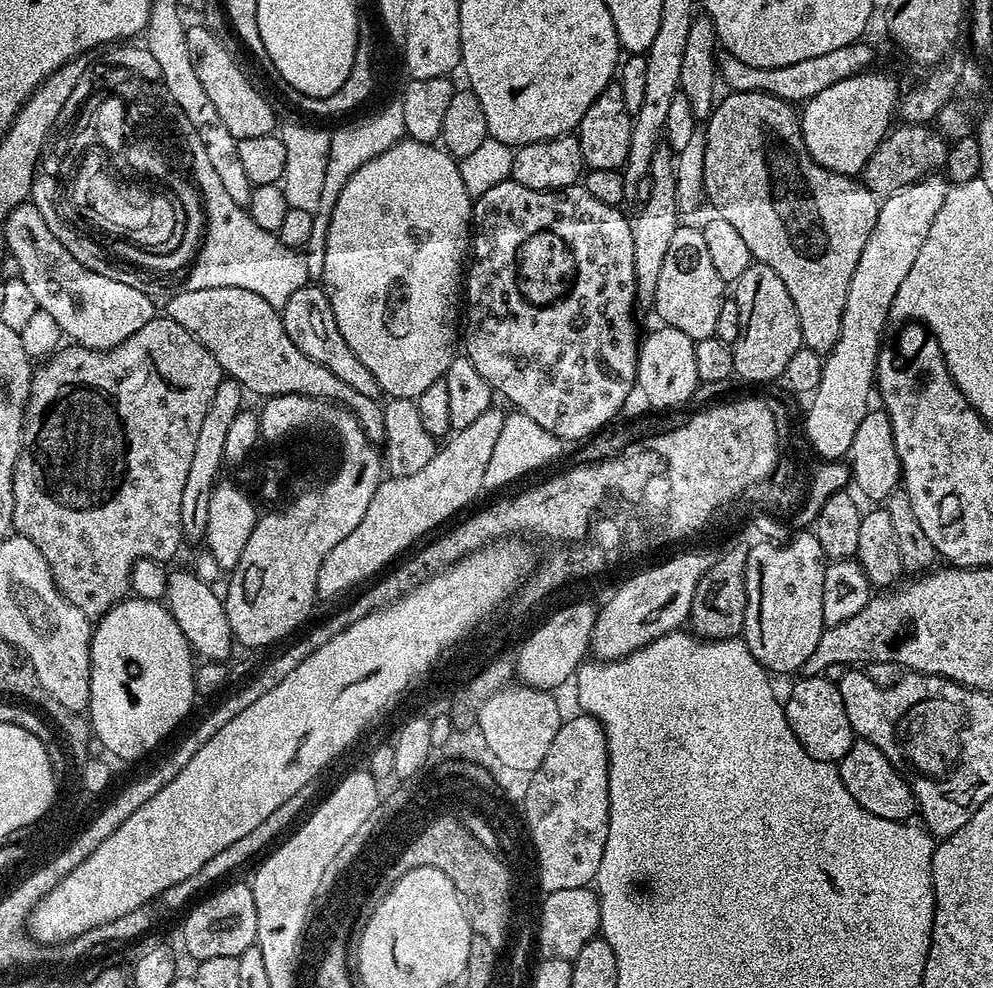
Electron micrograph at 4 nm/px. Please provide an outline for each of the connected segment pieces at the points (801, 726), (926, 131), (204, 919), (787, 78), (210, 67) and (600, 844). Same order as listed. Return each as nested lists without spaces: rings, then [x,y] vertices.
[[[822,674],[797,679],[788,700],[783,701],[784,713],[790,722],[790,730],[802,742],[802,746],[815,760],[838,762],[850,750],[854,733],[850,718],[846,718],[846,706],[842,706],[842,694],[837,685],[831,684]]]
[[[905,124],[893,127],[883,142],[870,154],[862,173],[862,183],[877,198],[883,198],[910,186],[923,176],[943,169],[948,162],[949,141],[940,135],[935,127],[928,124]]]
[[[247,883],[228,884],[218,889],[213,896],[206,897],[201,904],[195,904],[187,909],[188,917],[184,920],[182,933],[186,950],[196,960],[239,957],[242,950],[256,943],[258,910],[254,910],[254,894]]]
[[[865,42],[838,46],[838,50],[830,50],[830,54],[818,54],[818,58],[806,58],[803,62],[794,62],[794,66],[778,66],[777,68],[759,68],[750,66],[738,58],[724,54],[718,60],[718,76],[725,89],[734,92],[768,92],[779,100],[786,100],[793,106],[803,105],[805,100],[814,98],[814,94],[822,94],[834,82],[842,82],[846,78],[856,76],[859,72],[867,72],[873,67],[872,48]]]
[[[196,22],[196,25],[188,28],[186,42],[190,46],[190,62],[194,62],[198,82],[202,82],[206,95],[217,108],[226,130],[230,130],[230,134],[234,134],[237,140],[273,135],[278,128],[275,110],[268,105],[267,98],[248,81],[247,74],[240,69],[231,50],[223,44],[225,41],[205,28],[203,23]]]
[[[579,714],[570,715],[563,721],[558,734],[554,737],[553,745],[546,753],[546,758],[538,766],[536,772],[531,773],[528,789],[524,792],[524,820],[522,824],[528,831],[528,839],[532,852],[535,853],[536,866],[538,869],[538,888],[541,893],[547,894],[558,890],[578,890],[587,888],[593,883],[598,874],[598,866],[602,866],[602,850],[606,850],[606,834],[610,826],[610,798],[608,797],[608,747],[606,746],[606,734],[602,725],[592,716]]]

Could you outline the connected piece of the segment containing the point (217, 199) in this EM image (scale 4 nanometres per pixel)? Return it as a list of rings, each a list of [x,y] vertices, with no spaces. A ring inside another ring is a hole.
[[[192,146],[192,148],[198,162],[198,182],[204,188],[204,196],[210,206],[208,214],[212,224],[210,224],[208,244],[196,266],[194,278],[188,280],[184,286],[176,286],[176,292],[238,286],[238,290],[254,290],[258,298],[266,298],[270,306],[283,310],[293,294],[309,287],[309,261],[297,249],[287,248],[280,241],[277,233],[262,230],[262,226],[253,222],[248,217],[247,211],[236,204],[234,198],[230,198],[230,194],[226,194],[226,186],[222,186],[218,174],[214,171],[214,165],[206,154],[206,149],[203,146]]]

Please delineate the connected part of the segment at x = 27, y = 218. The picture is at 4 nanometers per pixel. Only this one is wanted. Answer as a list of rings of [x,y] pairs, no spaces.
[[[25,202],[18,205],[6,218],[2,232],[7,255],[16,259],[20,267],[18,276],[34,294],[38,308],[58,322],[61,333],[69,341],[83,348],[117,348],[130,338],[130,334],[142,330],[146,322],[154,319],[153,297],[143,287],[127,280],[114,282],[114,278],[106,278],[106,274],[82,266],[73,252],[66,250],[66,246],[50,234],[50,226],[46,226],[46,218],[42,218],[36,204]]]

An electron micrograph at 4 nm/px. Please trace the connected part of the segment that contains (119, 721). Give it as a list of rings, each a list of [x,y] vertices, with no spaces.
[[[125,598],[95,621],[92,633],[92,649],[90,650],[90,698],[88,699],[86,712],[90,717],[93,733],[105,743],[105,750],[108,754],[116,755],[120,760],[136,760],[139,756],[144,756],[147,752],[154,751],[183,722],[184,715],[192,708],[192,699],[197,699],[198,696],[192,658],[194,659],[192,648],[189,647],[182,630],[179,629],[177,622],[175,622],[163,603],[155,600]]]

